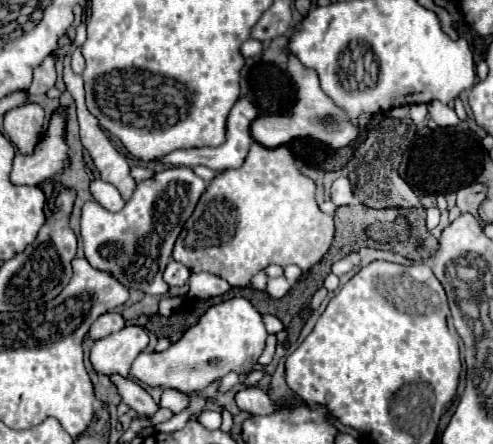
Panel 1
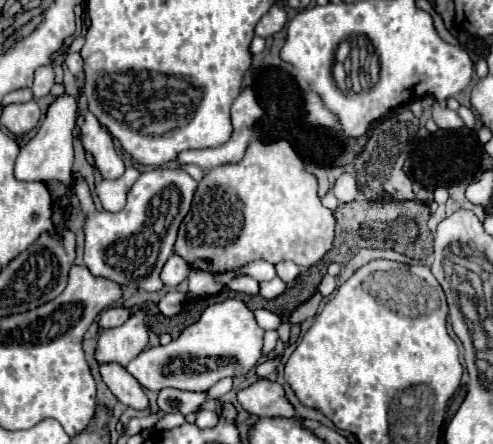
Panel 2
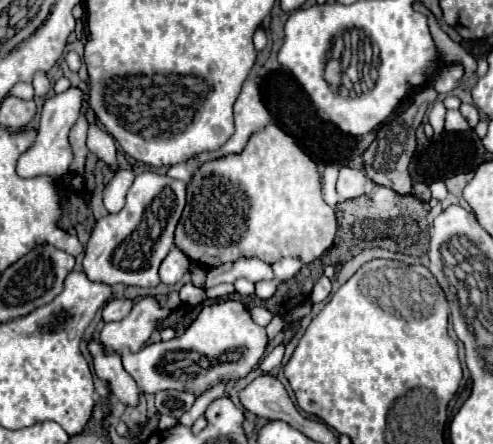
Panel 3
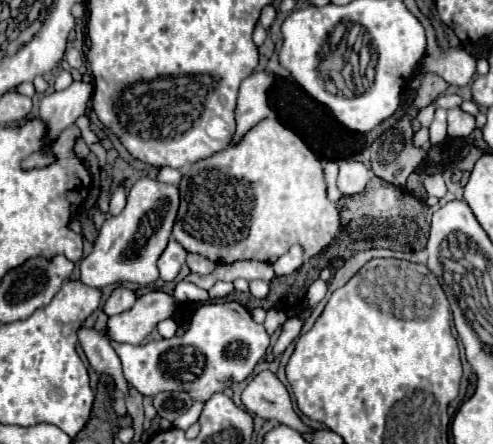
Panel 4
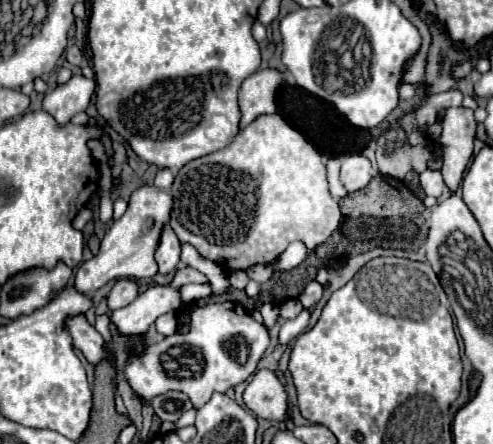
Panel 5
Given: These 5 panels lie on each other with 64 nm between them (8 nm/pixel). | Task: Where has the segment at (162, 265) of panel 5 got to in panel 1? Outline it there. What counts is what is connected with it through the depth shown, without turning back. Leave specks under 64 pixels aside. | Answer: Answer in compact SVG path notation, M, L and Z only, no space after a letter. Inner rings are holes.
M170 260L164 270L164 282L172 288L184 286L188 282L188 276L190 276L190 270L182 262L176 262L176 260Z

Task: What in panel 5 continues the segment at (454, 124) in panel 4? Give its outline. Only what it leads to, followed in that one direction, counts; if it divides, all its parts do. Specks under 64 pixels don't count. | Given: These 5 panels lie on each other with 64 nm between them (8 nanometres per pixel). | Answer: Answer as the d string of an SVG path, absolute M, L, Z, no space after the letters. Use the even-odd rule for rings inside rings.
M460 106L448 108L442 120L442 134L430 138L434 144L442 148L442 178L444 184L456 192L464 170L472 158L472 146L476 138L476 120L474 112Z

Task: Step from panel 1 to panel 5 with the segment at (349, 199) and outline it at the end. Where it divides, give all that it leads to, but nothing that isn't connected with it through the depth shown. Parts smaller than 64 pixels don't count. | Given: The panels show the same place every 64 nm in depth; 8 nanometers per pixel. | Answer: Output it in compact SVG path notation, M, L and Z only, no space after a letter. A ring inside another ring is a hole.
M346 154L342 156L342 170L340 180L348 188L348 192L362 190L376 175L372 162L362 154Z

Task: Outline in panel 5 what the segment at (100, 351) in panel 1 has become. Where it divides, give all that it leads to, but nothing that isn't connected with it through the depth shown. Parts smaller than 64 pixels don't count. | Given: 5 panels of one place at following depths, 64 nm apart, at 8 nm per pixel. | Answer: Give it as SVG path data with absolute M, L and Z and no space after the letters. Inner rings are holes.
M186 266L174 272L172 282L154 284L144 290L134 302L124 308L118 308L110 314L110 320L118 326L118 332L124 336L144 336L148 326L166 312L176 312L182 304L180 288L190 282L206 282L208 278L198 270Z

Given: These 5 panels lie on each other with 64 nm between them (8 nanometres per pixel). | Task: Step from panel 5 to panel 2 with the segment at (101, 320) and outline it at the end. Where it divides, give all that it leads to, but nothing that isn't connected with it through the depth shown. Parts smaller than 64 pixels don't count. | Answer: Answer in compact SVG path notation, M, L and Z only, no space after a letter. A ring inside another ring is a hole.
M230 298L210 304L198 322L188 326L176 340L166 346L154 346L142 350L128 362L126 370L146 388L178 388L190 392L206 392L218 380L230 376L246 376L262 356L264 330L256 324L252 310L242 300Z

